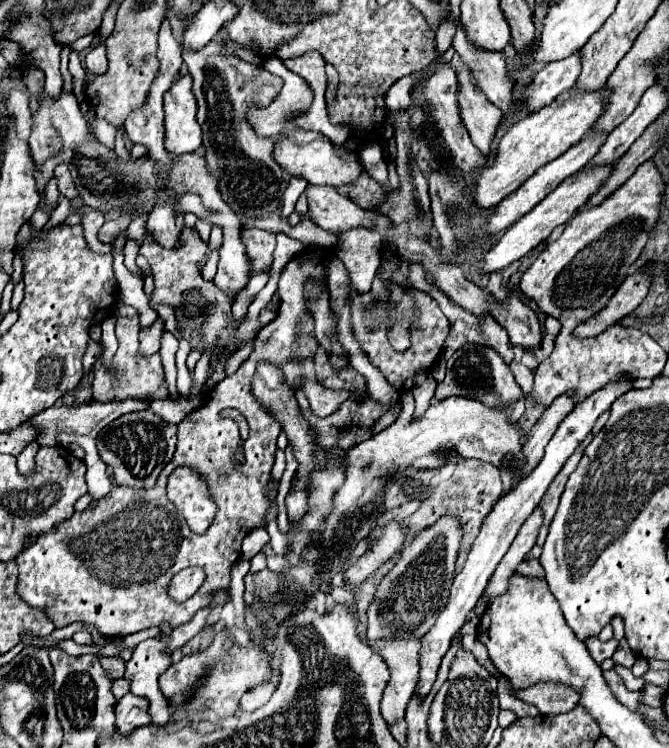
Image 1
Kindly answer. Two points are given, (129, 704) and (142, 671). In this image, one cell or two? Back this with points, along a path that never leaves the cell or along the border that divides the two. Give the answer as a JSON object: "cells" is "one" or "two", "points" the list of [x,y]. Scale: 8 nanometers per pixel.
{"cells":"two","points":[[130,692],[137,696],[144,696],[146,699],[148,699],[149,712],[151,715],[151,724]]}

